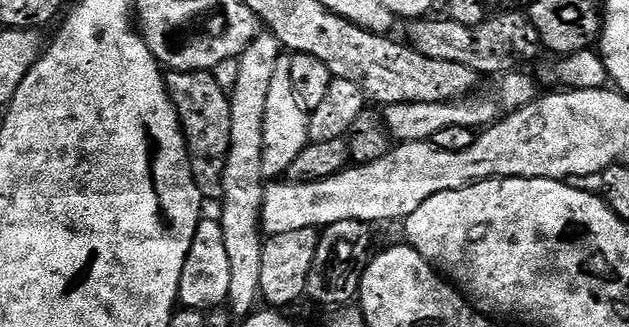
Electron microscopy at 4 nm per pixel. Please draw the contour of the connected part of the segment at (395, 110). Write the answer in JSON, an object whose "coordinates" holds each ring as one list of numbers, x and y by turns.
{"coordinates":[[524,70,506,72,495,81,496,88,489,92,479,91,467,98,446,102,402,102,387,105,382,112,386,131,393,141,401,144,423,144,431,141,432,136,438,134,438,130,450,130,450,126,483,130,495,124,505,114,525,108,537,99,537,81,532,81,526,73]]}

